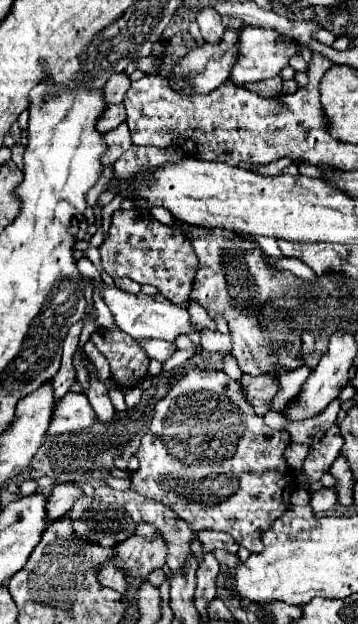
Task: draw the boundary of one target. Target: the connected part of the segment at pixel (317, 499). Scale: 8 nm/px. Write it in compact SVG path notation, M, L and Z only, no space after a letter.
M329 487L329 489L321 489L321 491L315 491L311 495L311 507L315 513L319 511L329 511L337 505L337 491L335 487Z

